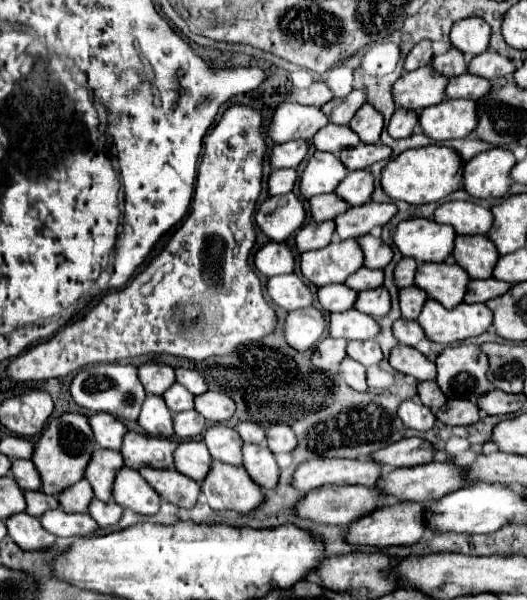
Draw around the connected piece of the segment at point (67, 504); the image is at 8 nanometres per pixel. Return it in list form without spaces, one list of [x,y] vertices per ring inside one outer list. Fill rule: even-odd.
[[[83,478],[77,484],[73,484],[73,488],[67,488],[59,500],[61,500],[61,510],[65,512],[87,512],[91,500],[95,498],[91,484]]]

